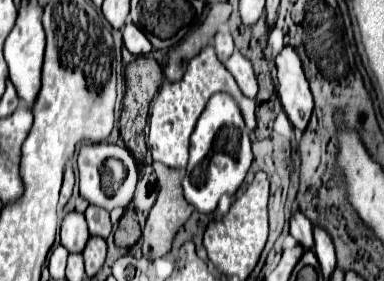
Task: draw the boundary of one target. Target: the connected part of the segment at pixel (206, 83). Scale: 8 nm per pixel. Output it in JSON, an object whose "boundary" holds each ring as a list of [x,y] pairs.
{"boundary":[[[207,44],[187,66],[185,74],[177,82],[163,82],[157,96],[151,102],[149,108],[149,136],[147,136],[147,146],[153,154],[153,160],[159,160],[167,164],[169,168],[185,168],[187,166],[187,154],[189,154],[189,136],[195,128],[197,118],[201,116],[207,100],[215,92],[227,92],[233,96],[235,102],[239,102],[243,120],[249,130],[257,128],[255,122],[255,100],[249,100],[237,90],[237,84],[233,82],[233,76],[229,70],[219,62],[215,50],[211,44]]]}

